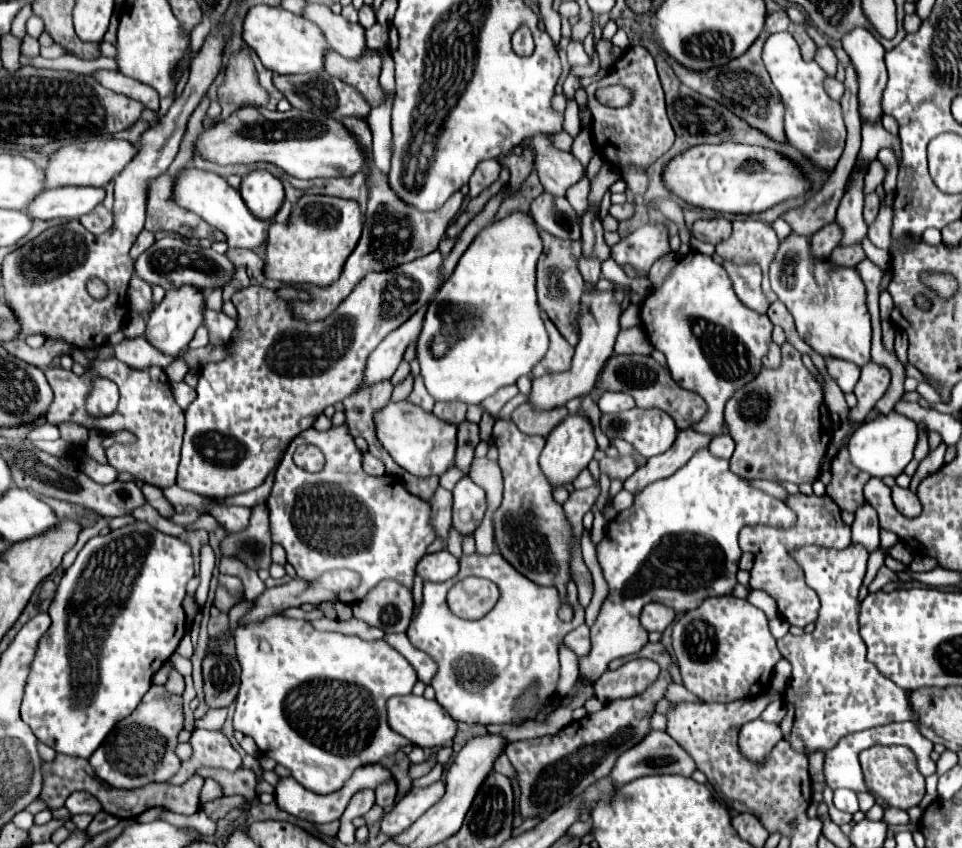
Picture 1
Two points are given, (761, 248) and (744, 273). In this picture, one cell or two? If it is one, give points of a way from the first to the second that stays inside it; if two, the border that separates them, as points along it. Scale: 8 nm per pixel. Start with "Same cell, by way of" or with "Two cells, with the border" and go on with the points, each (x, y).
Two cells, with the border (723, 261), (730, 261), (734, 264), (758, 264), (763, 273), (761, 289), (771, 303)

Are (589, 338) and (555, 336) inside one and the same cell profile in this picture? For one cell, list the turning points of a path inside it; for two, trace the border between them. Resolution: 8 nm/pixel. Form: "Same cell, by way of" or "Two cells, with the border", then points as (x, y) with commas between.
Two cells, with the border (531, 377), (542, 377), (545, 375), (567, 372), (568, 370), (570, 370), (572, 360), (575, 354), (575, 347)

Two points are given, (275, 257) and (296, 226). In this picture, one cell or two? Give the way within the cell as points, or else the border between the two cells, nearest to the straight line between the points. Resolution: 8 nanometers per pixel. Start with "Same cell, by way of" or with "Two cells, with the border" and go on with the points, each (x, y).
Same cell, by way of (304, 250)

